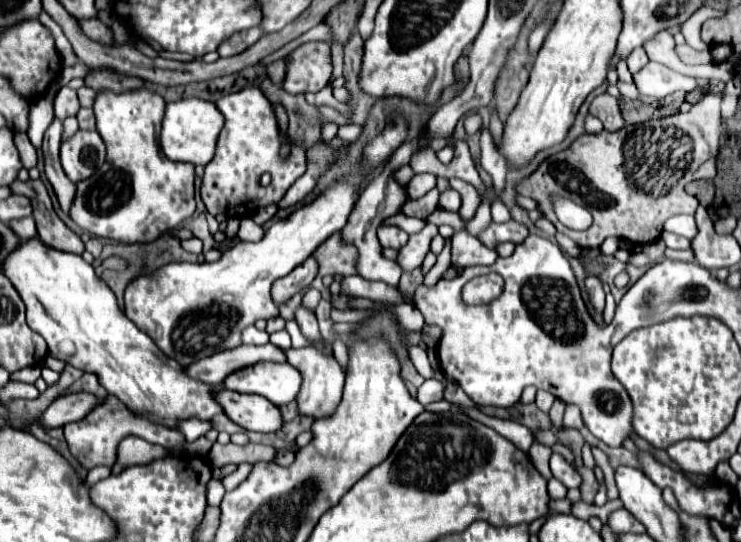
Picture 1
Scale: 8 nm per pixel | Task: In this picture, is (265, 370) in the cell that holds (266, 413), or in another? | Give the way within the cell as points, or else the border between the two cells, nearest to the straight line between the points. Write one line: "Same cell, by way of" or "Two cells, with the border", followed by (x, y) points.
Two cells, with the border (222, 387), (230, 389), (230, 391), (237, 391), (238, 393), (261, 395), (262, 397), (268, 399), (268, 401), (271, 401), (274, 405), (279, 406)

